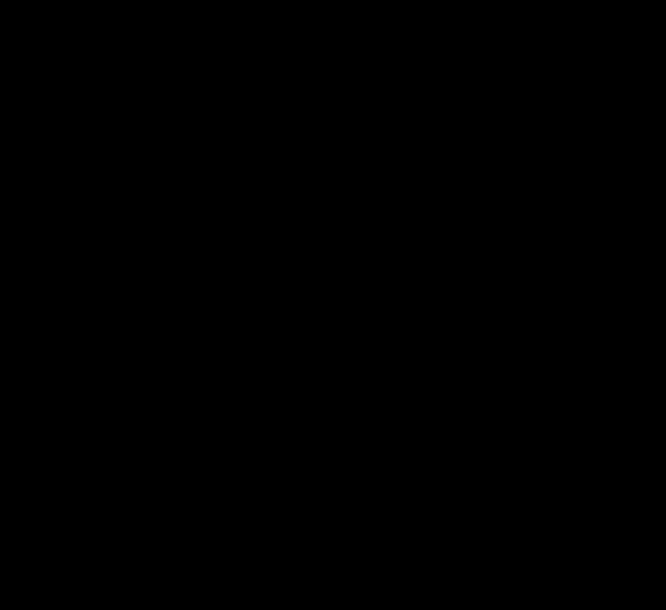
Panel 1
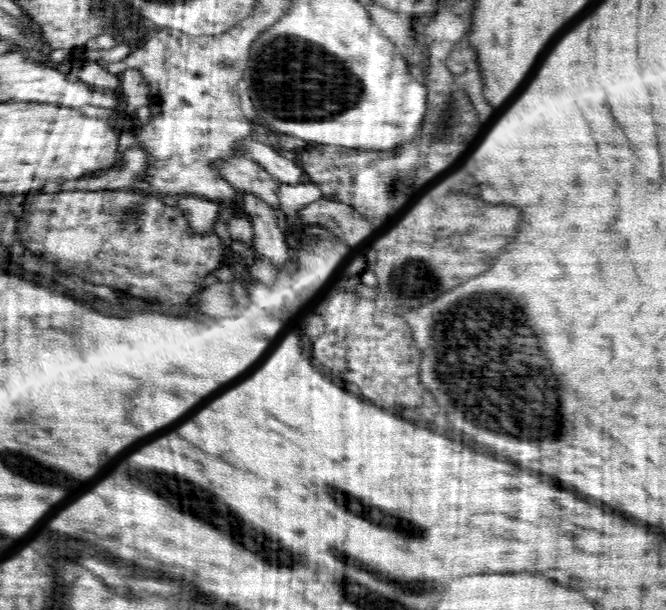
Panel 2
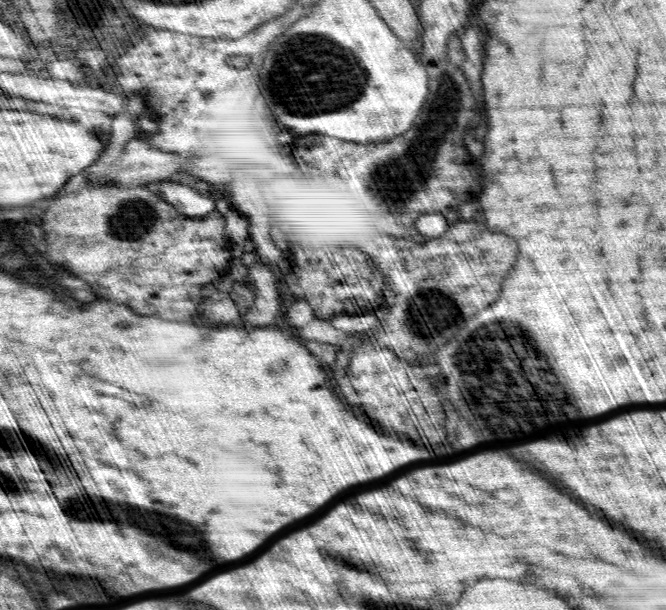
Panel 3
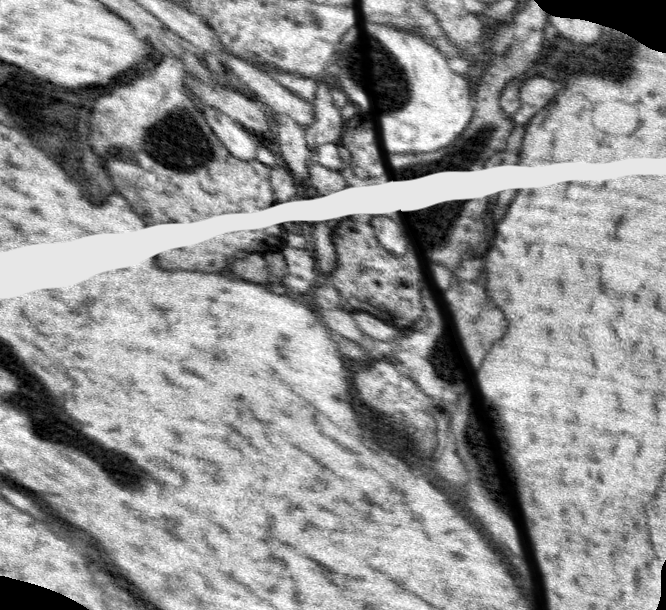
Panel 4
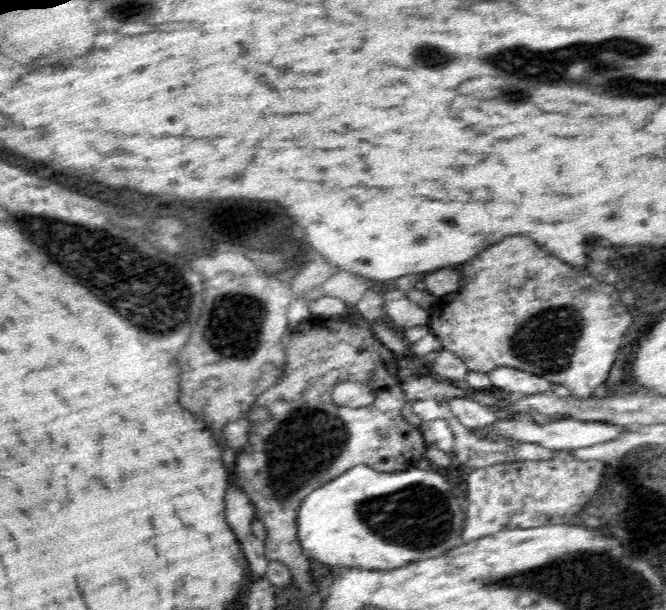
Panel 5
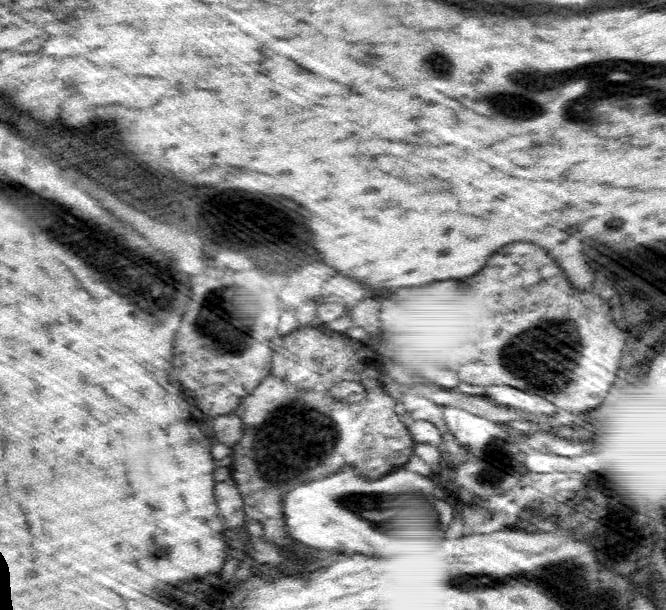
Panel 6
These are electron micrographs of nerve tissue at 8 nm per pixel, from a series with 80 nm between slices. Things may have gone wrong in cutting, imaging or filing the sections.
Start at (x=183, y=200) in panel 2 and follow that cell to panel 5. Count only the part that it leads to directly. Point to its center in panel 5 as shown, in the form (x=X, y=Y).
(x=512, y=381)

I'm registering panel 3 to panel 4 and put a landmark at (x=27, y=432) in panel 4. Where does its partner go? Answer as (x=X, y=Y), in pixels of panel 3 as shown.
(x=70, y=517)

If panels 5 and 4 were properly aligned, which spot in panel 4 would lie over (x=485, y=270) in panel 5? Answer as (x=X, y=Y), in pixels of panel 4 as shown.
(x=210, y=257)

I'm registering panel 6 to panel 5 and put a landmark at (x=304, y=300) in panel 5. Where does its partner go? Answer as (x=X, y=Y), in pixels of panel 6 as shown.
(x=299, y=304)

